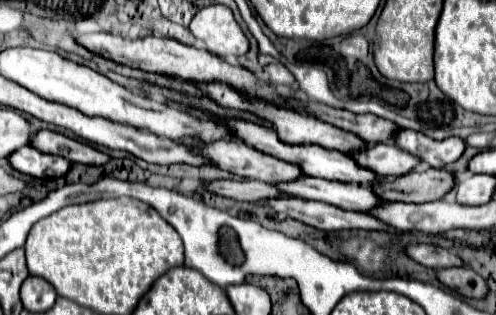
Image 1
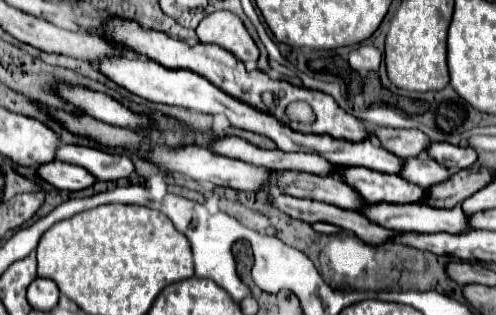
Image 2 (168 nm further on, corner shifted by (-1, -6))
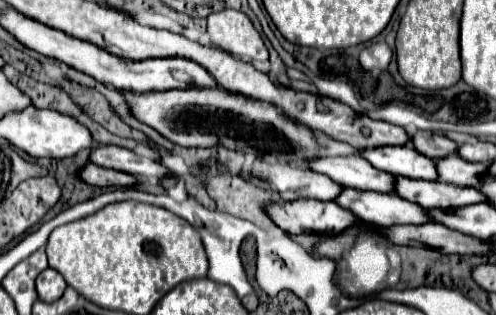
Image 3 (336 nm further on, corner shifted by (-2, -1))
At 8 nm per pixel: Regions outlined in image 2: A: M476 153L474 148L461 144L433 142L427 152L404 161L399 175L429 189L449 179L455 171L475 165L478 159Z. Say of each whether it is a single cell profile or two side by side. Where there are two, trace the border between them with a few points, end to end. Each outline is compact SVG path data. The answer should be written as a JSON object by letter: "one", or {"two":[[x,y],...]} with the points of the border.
{"A":{"two":[[426,153],[446,167],[455,170]]}}

